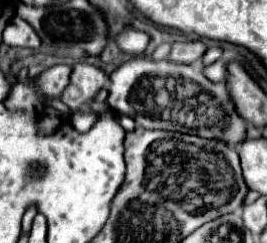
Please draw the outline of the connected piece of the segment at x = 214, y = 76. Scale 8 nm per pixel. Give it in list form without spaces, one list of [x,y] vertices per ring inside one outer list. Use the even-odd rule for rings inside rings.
[[[218,60],[210,66],[204,68],[204,76],[210,80],[210,82],[222,82],[224,80],[224,74],[226,74],[226,62]]]

